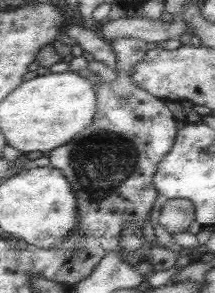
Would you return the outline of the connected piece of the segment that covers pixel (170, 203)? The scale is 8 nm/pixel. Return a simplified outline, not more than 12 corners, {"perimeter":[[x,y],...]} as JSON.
{"perimeter":[[168,199],[159,223],[172,236],[195,220],[193,203]]}

